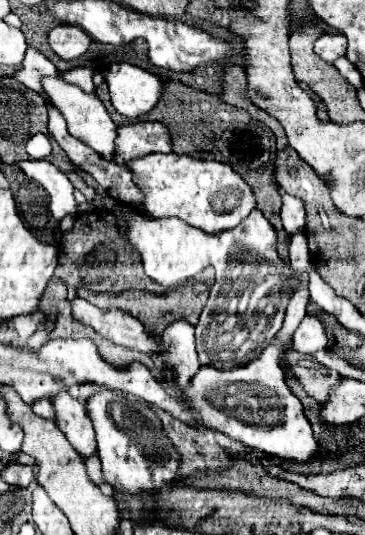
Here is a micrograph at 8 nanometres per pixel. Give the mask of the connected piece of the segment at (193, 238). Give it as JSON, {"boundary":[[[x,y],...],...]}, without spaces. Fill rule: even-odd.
{"boundary":[[[113,206],[109,210],[117,218],[119,234],[137,248],[145,274],[157,284],[173,288],[205,266],[215,268],[217,280],[211,298],[195,326],[195,344],[201,364],[209,364],[217,370],[239,368],[255,360],[269,346],[283,324],[285,308],[291,300],[291,292],[295,292],[295,280],[299,280],[299,276],[291,272],[291,264],[279,258],[275,248],[277,232],[261,210],[255,208],[239,226],[225,230],[219,236],[209,236],[179,218],[147,220],[145,216],[139,216],[139,212],[123,206]],[[243,256],[265,260],[237,260]]]}

